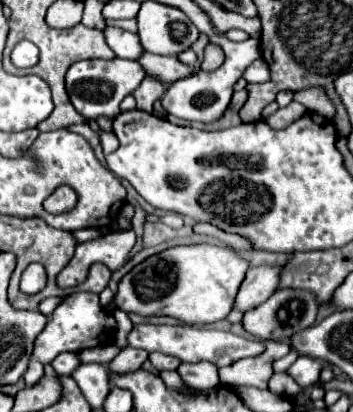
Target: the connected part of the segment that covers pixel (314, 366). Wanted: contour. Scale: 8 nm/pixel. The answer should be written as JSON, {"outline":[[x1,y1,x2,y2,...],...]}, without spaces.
{"outline":[[298,356,298,360,288,368,288,374,302,388,310,388,318,380,322,366,324,366,324,362,320,362,320,360,312,360,308,356]]}

